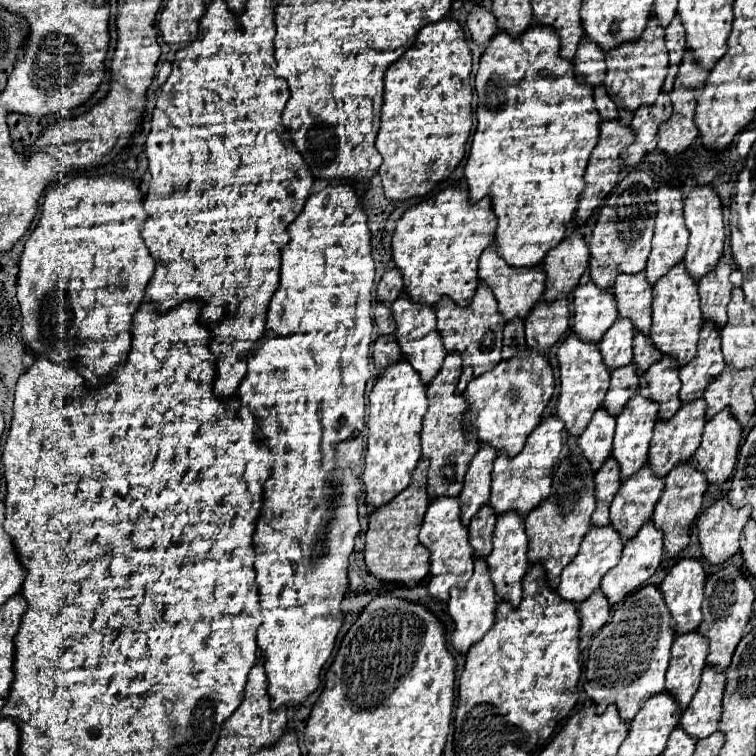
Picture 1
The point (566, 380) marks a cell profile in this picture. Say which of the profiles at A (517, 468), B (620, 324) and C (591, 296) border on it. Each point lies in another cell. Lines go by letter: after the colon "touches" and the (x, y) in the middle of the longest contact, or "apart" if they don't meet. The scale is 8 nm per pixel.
A: touches (561, 420)
B: touches (603, 357)
C: touches (583, 338)

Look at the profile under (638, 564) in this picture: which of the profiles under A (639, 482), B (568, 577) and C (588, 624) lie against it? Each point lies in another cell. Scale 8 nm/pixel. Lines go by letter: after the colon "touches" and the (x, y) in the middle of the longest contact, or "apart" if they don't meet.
A: touches (638, 530)
B: touches (614, 566)
C: touches (605, 596)

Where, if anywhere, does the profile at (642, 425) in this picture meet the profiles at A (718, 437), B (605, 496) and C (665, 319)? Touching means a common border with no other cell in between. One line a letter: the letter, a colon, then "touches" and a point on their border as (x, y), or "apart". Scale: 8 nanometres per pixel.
A: apart
B: touches (618, 463)
C: apart

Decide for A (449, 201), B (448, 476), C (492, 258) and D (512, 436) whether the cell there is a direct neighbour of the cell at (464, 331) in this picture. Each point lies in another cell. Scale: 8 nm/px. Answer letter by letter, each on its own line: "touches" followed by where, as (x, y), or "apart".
A: touches (456, 302)
B: touches (461, 369)
C: touches (495, 298)
D: touches (481, 374)

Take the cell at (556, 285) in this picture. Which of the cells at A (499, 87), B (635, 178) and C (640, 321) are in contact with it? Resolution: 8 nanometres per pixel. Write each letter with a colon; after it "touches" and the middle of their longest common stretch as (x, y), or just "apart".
A: touches (555, 245)
B: touches (589, 254)
C: apart

